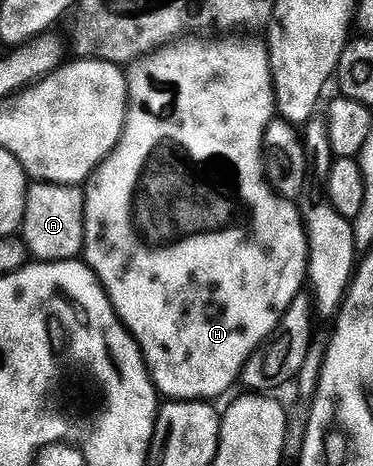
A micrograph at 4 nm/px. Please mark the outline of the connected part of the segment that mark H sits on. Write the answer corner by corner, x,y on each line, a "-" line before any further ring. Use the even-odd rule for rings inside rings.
191,39
161,49
130,66
127,73
130,109
123,138
110,157
96,169
93,180
85,189
85,264
99,276
115,314
134,335
143,352
146,372
151,374
152,386
167,399
215,399
211,397
229,392
235,381
237,385
242,378
251,356
278,329
279,320
307,285
307,228
303,225
300,206
294,200
280,197
267,182
267,174
263,171
263,136
277,113
271,59
263,47
238,45
235,41
202,45
199,41
202,40

